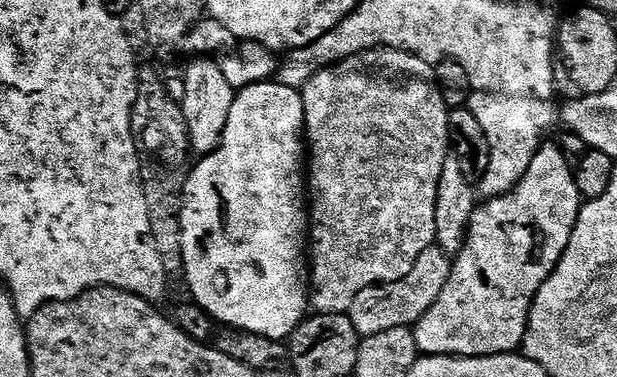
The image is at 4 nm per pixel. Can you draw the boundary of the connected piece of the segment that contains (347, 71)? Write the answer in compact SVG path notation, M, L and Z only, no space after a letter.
M376 48L360 52L323 68L300 89L305 111L305 135L307 137L307 211L311 227L307 233L311 241L311 308L317 314L345 314L363 290L376 284L390 284L402 280L419 262L423 250L434 247L436 241L436 196L439 194L440 175L445 159L451 154L449 142L450 109L443 102L441 87L437 84L434 65L410 52L394 48Z

